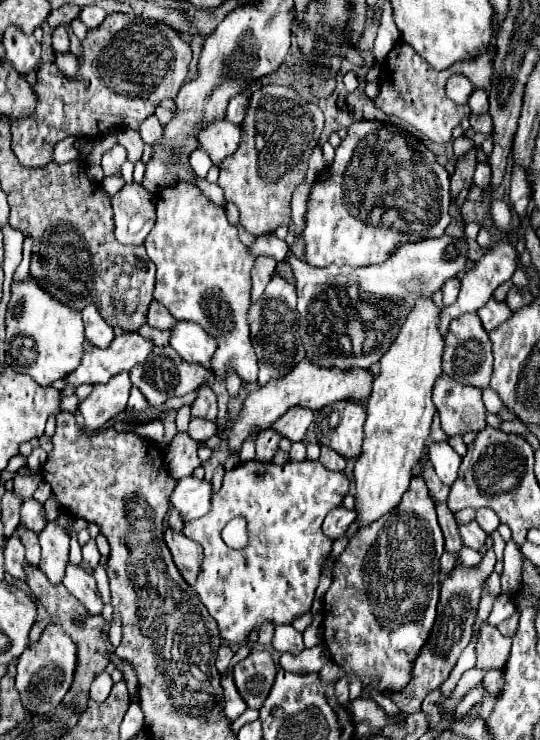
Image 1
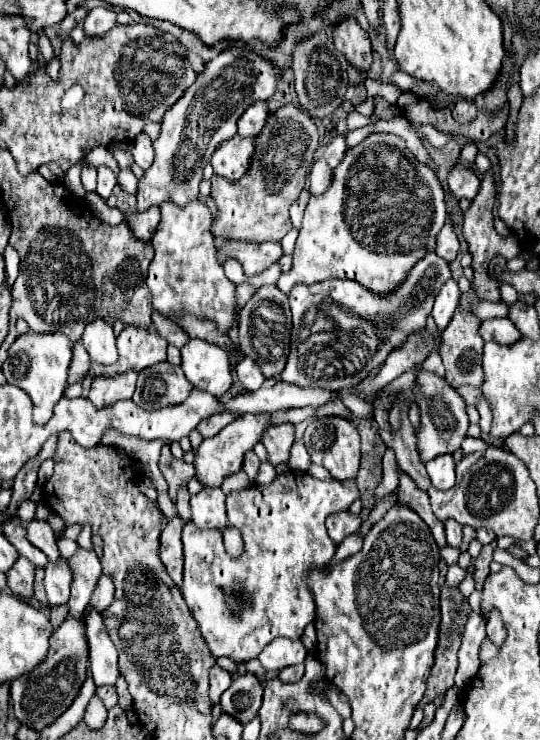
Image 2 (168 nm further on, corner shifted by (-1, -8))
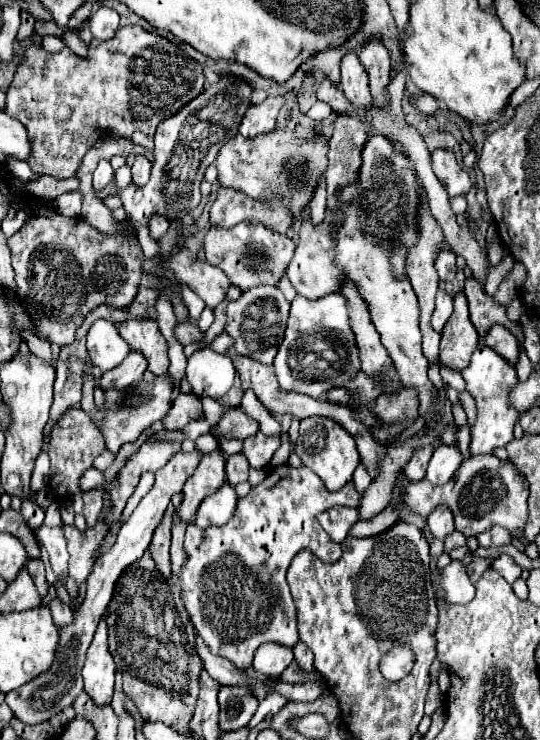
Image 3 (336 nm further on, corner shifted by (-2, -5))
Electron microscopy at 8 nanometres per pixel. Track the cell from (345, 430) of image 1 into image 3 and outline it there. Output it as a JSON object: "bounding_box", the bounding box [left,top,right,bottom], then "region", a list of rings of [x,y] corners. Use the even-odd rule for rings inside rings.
{"bounding_box":[294,417,360,491],"region":[[[308,417],[308,419],[300,421],[300,437],[296,441],[294,453],[302,459],[302,463],[306,467],[310,467],[314,473],[318,473],[324,479],[324,483],[330,491],[338,491],[348,481],[352,481],[354,471],[360,463],[360,455],[358,455],[354,437],[350,437],[350,433],[346,429],[342,429],[336,421],[332,421],[328,417]]]}

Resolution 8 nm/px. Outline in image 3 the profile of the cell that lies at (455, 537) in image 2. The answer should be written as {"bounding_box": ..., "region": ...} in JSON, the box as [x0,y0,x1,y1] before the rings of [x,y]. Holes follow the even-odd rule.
{"bounding_box":[428,507,456,539],"region":[[[438,507],[436,511],[432,511],[430,517],[428,517],[428,529],[432,531],[432,535],[436,539],[444,539],[450,533],[454,533],[456,527],[454,527],[452,511],[450,509],[444,509],[444,507]]]}

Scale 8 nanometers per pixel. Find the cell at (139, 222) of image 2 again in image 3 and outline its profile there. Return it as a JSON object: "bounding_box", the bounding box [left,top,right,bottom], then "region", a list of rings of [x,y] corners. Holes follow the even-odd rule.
{"bounding_box":[148,217,170,241],"region":[[[152,217],[150,223],[148,223],[150,237],[158,241],[158,239],[168,231],[168,227],[170,227],[170,221],[168,221],[168,219],[164,219],[164,217]]]}

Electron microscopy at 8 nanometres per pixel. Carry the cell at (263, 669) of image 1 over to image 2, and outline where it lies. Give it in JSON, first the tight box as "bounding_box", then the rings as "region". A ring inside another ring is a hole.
{"bounding_box":[221,674,263,724],"region":[[[239,674],[221,696],[221,710],[241,724],[253,720],[259,712],[263,698],[263,684],[253,674]]]}

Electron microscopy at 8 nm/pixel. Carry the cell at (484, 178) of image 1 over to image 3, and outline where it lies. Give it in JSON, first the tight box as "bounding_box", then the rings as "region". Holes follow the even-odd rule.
{"bounding_box":[432,149,472,197],"region":[[[436,149],[432,153],[432,169],[436,177],[442,181],[450,197],[466,195],[472,189],[472,179],[468,173],[456,163],[456,157],[448,149]]]}

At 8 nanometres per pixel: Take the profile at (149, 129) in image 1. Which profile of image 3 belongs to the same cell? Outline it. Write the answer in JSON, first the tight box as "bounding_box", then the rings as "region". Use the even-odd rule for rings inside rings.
{"bounding_box":[132,155,150,185],"region":[[[136,155],[136,161],[132,165],[132,181],[136,185],[146,185],[150,179],[150,161],[146,155]]]}

